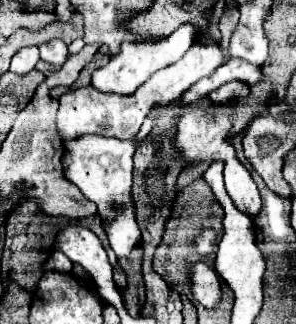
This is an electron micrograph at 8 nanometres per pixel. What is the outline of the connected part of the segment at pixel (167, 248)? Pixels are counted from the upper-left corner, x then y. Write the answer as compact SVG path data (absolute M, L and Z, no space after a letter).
M163 242L155 252L155 270L169 282L169 286L175 292L187 294L189 300L193 300L193 296L189 292L189 268L197 260L207 262L207 258L201 258L197 254L193 244L189 244L189 242L167 244L167 242Z

